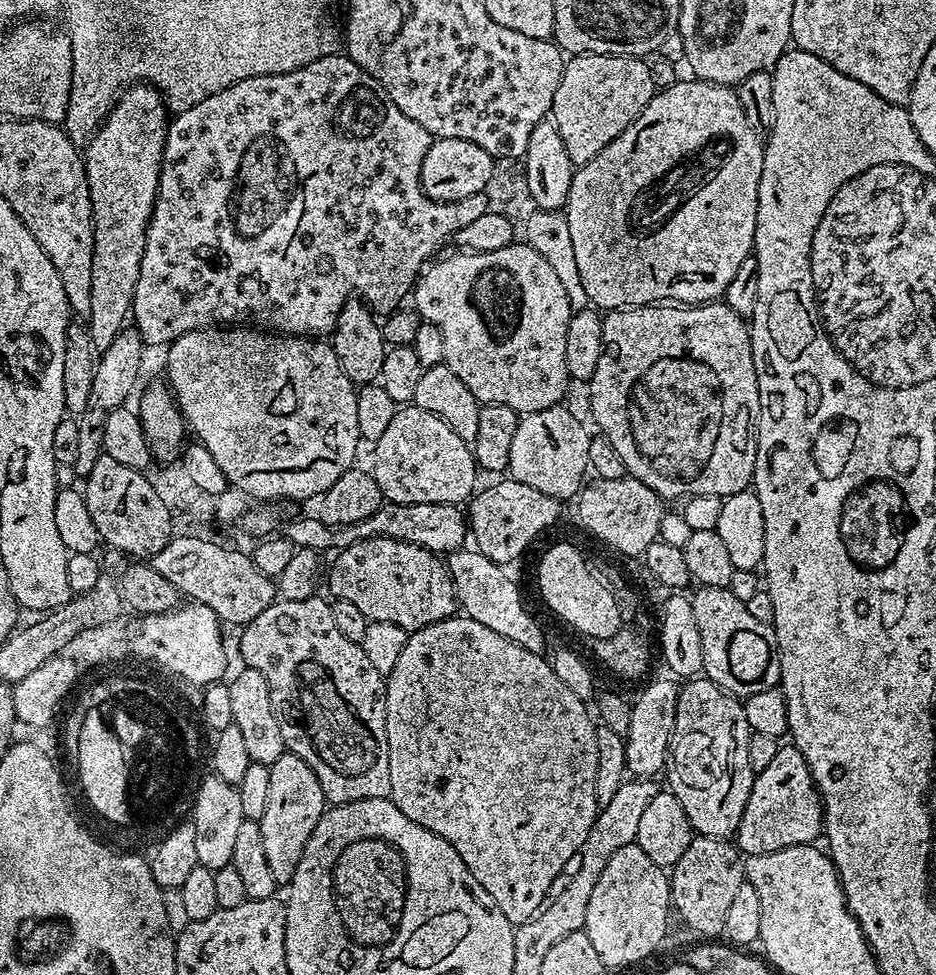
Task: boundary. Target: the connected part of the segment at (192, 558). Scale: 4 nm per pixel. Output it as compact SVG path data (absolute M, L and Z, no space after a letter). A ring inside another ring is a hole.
M183 534L177 535L174 540L174 579L180 585L181 593L188 595L189 592L193 601L209 604L211 608L215 608L216 615L227 623L229 620L232 624L247 626L251 620L258 618L258 614L272 607L277 599L276 588L272 585L275 583L249 553L247 556L236 548L216 543L215 539L203 541Z

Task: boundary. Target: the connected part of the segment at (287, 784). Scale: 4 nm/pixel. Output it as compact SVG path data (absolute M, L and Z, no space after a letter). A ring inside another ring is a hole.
M292 750L279 756L270 765L270 771L271 794L264 816L258 823L262 830L268 861L277 881L288 882L296 876L313 837L317 835L329 807L328 796L324 793L324 784L320 781L319 774L302 757L295 756Z

